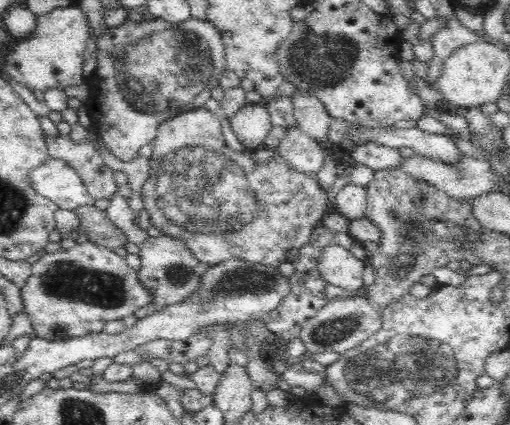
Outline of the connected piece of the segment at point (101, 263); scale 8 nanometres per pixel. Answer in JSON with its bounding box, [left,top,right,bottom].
[21,241,150,342]

